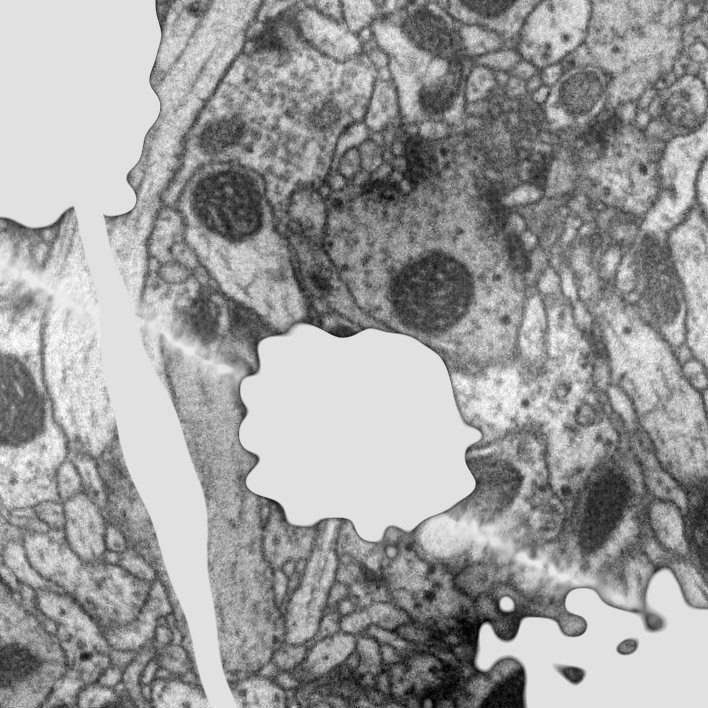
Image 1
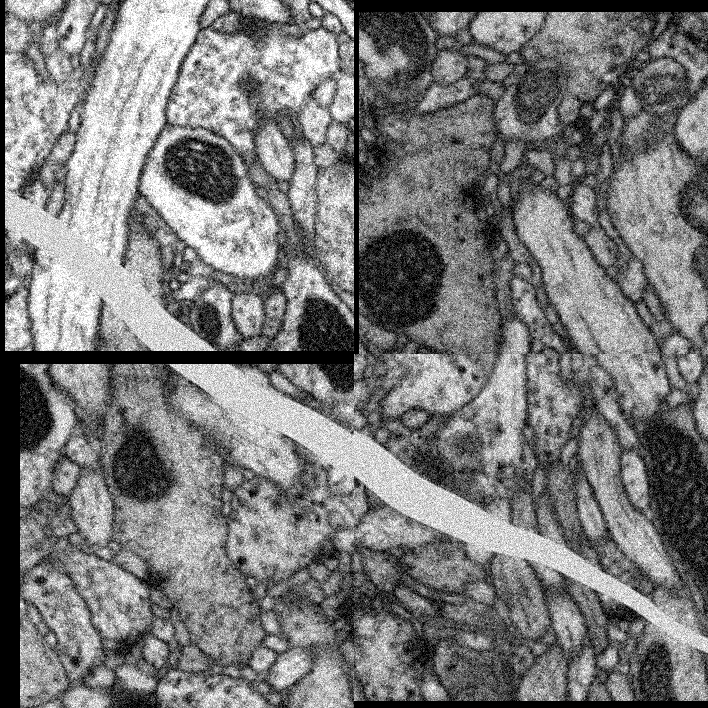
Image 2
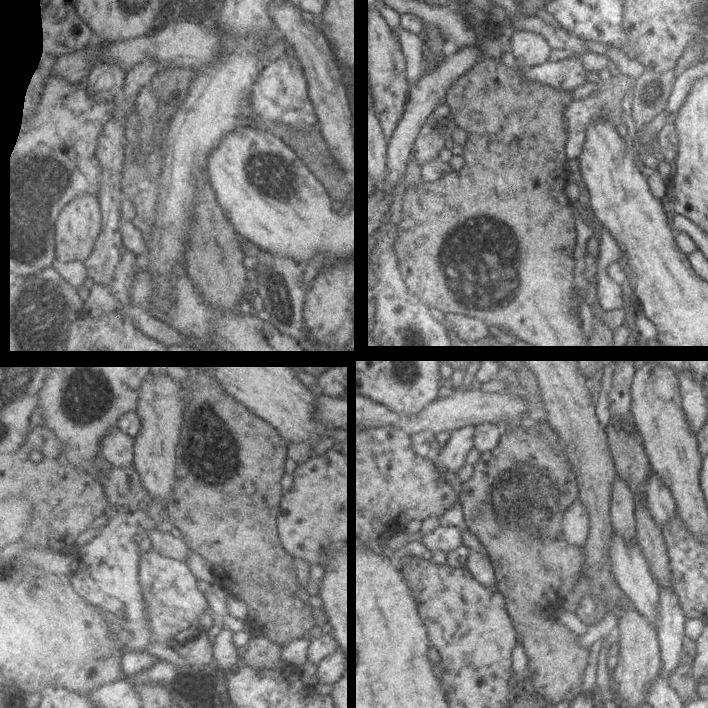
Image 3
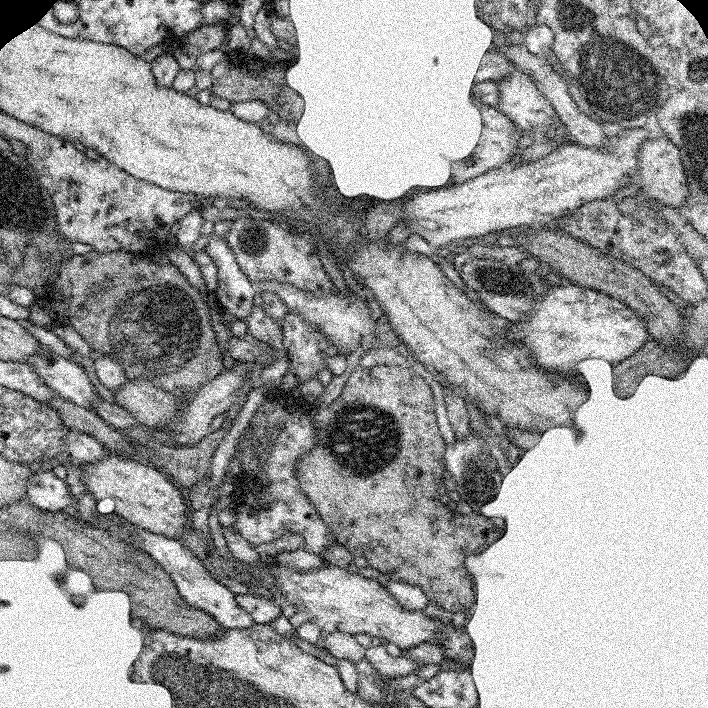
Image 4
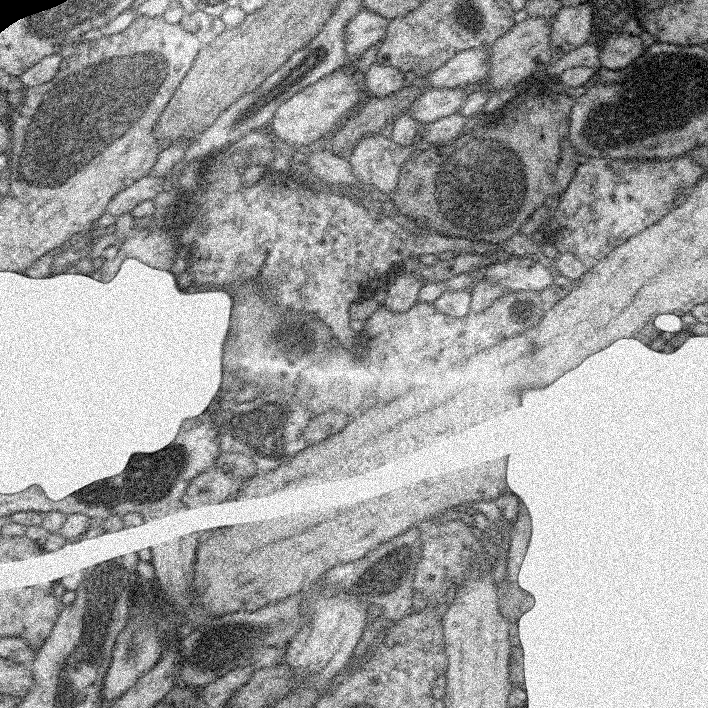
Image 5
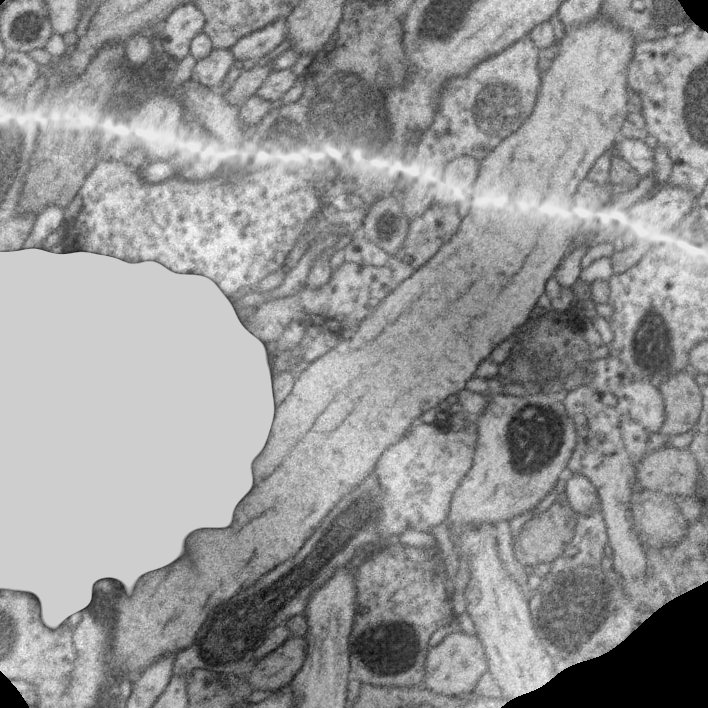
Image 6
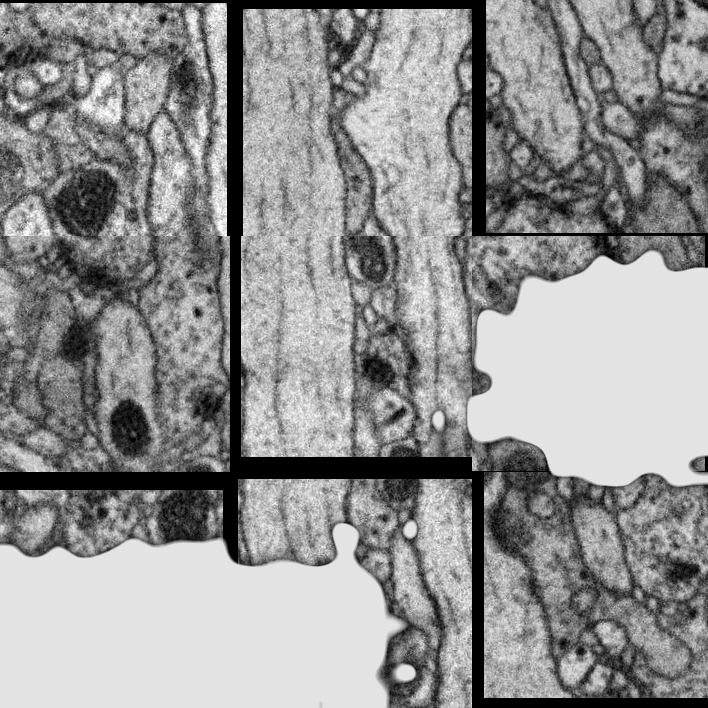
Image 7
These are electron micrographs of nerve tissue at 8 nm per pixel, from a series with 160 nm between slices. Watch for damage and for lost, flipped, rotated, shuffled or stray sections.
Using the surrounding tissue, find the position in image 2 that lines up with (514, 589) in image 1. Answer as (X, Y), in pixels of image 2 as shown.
(463, 573)

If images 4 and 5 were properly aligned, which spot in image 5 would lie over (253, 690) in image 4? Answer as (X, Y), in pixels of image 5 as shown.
(110, 132)

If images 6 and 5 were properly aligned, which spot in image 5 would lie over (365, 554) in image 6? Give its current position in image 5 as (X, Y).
(365, 619)

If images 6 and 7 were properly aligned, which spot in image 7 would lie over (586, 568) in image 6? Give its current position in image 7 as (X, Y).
(8, 401)

